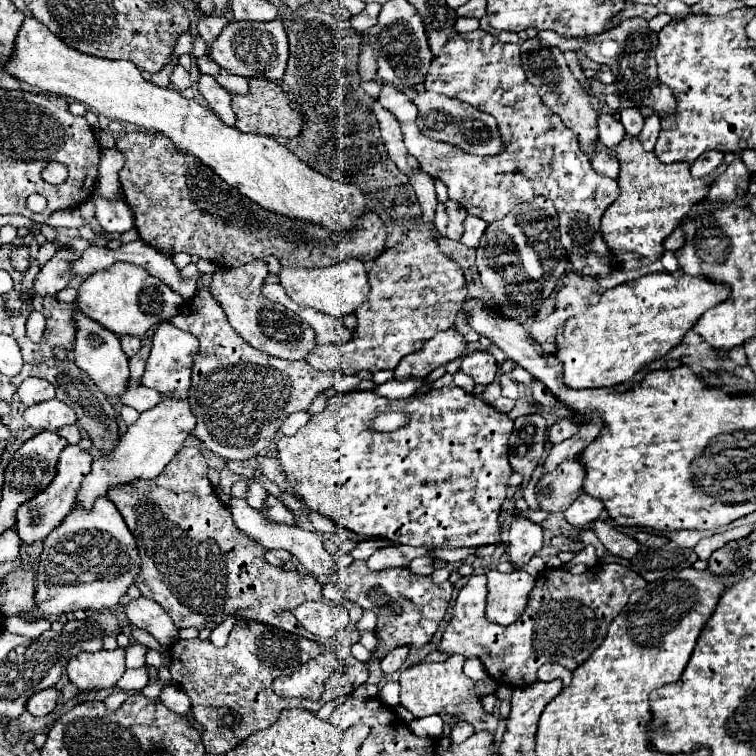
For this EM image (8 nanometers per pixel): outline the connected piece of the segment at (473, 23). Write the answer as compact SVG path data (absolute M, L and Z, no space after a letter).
M458 17L455 30L458 33L467 33L480 28L479 20L475 18Z

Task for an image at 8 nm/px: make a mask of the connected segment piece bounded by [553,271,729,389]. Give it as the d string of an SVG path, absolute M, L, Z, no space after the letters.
M661 271L661 273L649 273L649 275L643 275L643 277L637 277L637 279L629 281L629 283L617 285L617 287L613 287L613 289L607 289L607 291L599 297L597 303L589 305L587 311L583 311L581 315L575 315L575 317L571 317L571 319L567 319L565 331L559 333L557 339L555 339L557 351L555 351L553 355L555 355L555 357L561 361L561 365L563 365L563 383L565 383L567 387L571 387L571 389L599 389L599 387L615 387L615 385L619 385L619 383L629 381L639 369L643 369L645 365L649 365L649 363L655 361L655 359L661 359L669 349L673 349L675 345L679 345L681 339L683 339L683 335L685 335L685 333L693 327L693 323L697 321L697 317L703 315L707 309L715 307L717 303L725 301L727 295L729 295L729 289L727 289L727 287L715 285L715 283L707 281L705 277L683 277L683 275L673 277L671 273L665 273L665 271Z

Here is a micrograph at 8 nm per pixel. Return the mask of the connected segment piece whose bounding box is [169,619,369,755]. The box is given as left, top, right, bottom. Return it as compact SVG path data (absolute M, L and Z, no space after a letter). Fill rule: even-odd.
M239 619L235 629L229 633L229 641L225 647L215 647L209 639L199 639L199 637L189 639L189 641L179 639L169 649L169 655L171 655L169 671L171 671L171 679L177 681L177 685L181 689L185 689L185 693L191 697L191 713L193 713L195 721L203 727L201 739L203 739L205 749L211 755L221 755L221 753L227 753L237 743L245 741L247 735L273 725L277 721L279 713L287 707L305 707L315 713L321 709L323 703L327 703L335 697L341 697L341 695L349 695L353 689L363 685L369 677L367 665L353 659L353 655L349 651L349 645L355 643L357 639L359 639L359 635L357 635L357 631L353 631L351 635L347 635L347 639L339 641L337 653L347 663L347 669L345 669L345 673L341 673L341 675L335 673L327 679L319 701L279 697L273 691L271 683L279 675L291 673L295 669L299 669L301 665L309 663L311 659L315 659L317 655L321 655L323 645L319 645L317 641L287 633L277 627L257 623L257 621ZM225 707L239 713L237 717L241 717L232 727L222 725L219 721L225 713Z

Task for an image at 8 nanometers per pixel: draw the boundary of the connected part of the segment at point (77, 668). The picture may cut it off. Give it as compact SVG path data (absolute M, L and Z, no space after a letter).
M125 649L79 653L67 665L67 675L71 683L85 693L103 691L115 687L115 683L125 673Z

